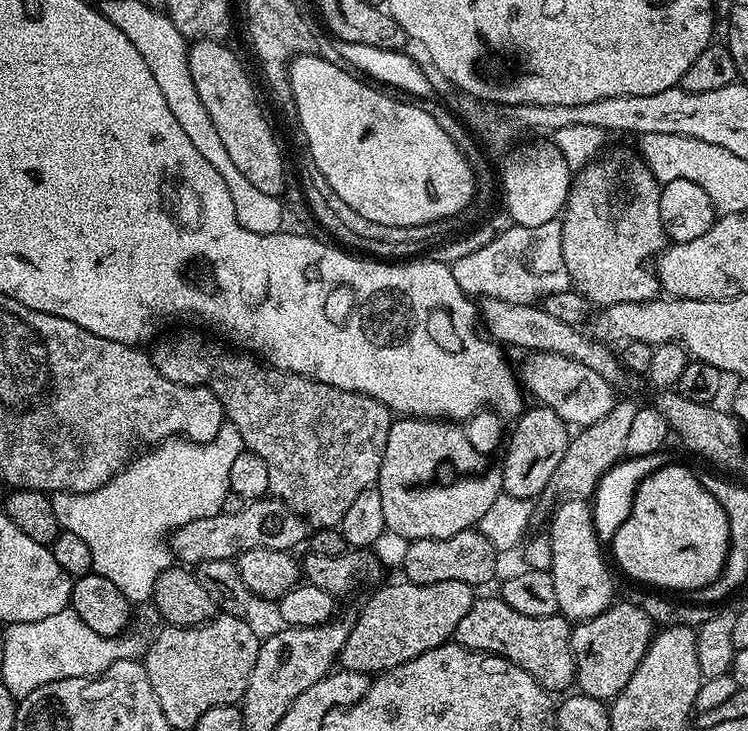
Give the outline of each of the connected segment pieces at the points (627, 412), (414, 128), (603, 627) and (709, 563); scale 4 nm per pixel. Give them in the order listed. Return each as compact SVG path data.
M617 399L606 418L598 418L598 422L594 422L589 428L579 429L569 439L566 454L562 454L562 462L558 462L554 478L550 478L547 495L556 496L555 498L591 497L602 476L625 459L626 437L634 422L634 414L638 414L640 407L637 401Z
M319 54L297 56L288 72L297 108L295 119L304 130L314 168L328 180L329 193L360 212L363 218L383 226L422 226L448 217L459 217L459 212L468 203L473 203L476 178L472 167L450 134L438 126L431 111L419 108L419 103L387 96L392 94L365 82L359 75L338 69Z
M635 602L613 603L602 614L579 621L572 629L572 653L576 663L575 687L583 695L595 700L615 700L626 682L630 682L630 674L638 670L638 662L642 662L653 635L651 618Z
M671 462L656 473L650 474L638 486L629 517L618 527L610 541L610 556L614 564L616 559L617 566L632 580L653 584L651 587L656 590L677 588L684 594L691 594L696 588L704 588L710 582L714 582L714 578L718 578L726 562L729 538L726 513L714 498L714 494L710 494L702 486L695 471L692 473L677 462Z

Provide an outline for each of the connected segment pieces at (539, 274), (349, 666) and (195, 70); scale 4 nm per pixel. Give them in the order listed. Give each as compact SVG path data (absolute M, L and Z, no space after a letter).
M559 219L542 226L514 224L489 245L451 264L454 282L473 298L498 298L502 302L536 304L545 296L558 294L570 286L562 254L562 223Z
M466 582L399 583L381 583L381 588L354 616L350 638L346 638L346 646L340 651L338 664L343 671L379 674L449 643L474 599L473 585Z
M205 38L195 41L189 47L190 74L194 78L194 86L198 86L198 98L202 98L202 106L210 110L210 118L218 130L218 138L222 138L226 154L230 154L234 166L238 166L240 173L258 190L262 190L262 194L283 197L286 182L284 182L284 156L280 153L280 144L272 133L271 122L264 117L261 97L252 97L251 87L248 87L249 70L244 69L243 62L226 45L227 43Z

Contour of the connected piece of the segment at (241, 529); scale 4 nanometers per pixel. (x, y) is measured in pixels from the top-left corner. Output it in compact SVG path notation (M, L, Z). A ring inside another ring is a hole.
M265 498L248 502L241 513L226 514L221 512L219 516L207 516L198 518L194 522L188 522L186 526L176 529L170 536L170 552L177 556L177 561L188 566L195 566L202 562L218 562L219 560L235 561L246 550L254 550L263 547L270 550L296 550L299 544L303 545L310 535L310 525L304 517L297 514L293 508L288 508L275 498Z

